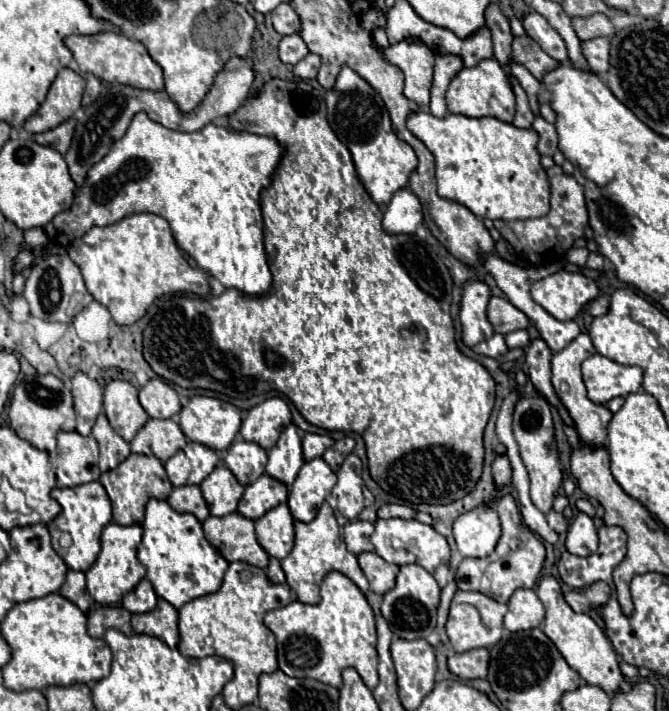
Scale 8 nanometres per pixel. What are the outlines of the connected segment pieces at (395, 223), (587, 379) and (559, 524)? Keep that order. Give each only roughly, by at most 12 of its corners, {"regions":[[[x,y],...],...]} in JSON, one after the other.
{"regions":[[[410,188],[398,190],[384,208],[388,234],[414,234],[422,204]],[[600,354],[582,362],[588,398],[642,390],[642,370]],[[550,510],[546,514],[554,532],[564,534],[568,522],[562,514]]]}

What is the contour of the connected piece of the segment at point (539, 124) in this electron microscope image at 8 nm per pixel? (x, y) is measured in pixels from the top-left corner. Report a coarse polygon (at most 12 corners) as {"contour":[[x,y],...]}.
{"contour":[[536,118],[532,128],[538,132],[538,152],[552,156],[558,150],[554,124]]}

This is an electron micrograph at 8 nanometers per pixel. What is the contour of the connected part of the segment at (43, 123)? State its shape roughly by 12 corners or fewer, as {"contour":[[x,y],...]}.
{"contour":[[62,68],[24,130],[38,134],[72,118],[86,82]]}

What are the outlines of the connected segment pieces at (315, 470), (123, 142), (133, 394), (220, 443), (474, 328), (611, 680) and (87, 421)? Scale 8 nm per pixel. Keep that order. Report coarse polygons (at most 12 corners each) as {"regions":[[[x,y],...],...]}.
{"regions":[[[322,458],[304,462],[288,494],[292,516],[312,522],[336,474]],[[148,114],[50,222],[152,212],[224,288],[268,292],[260,192],[282,148]],[[126,380],[104,388],[104,412],[130,442],[150,418]],[[194,396],[180,412],[188,440],[224,452],[240,410]],[[470,282],[460,302],[462,342],[494,336],[486,318],[490,288]],[[542,576],[544,634],[564,660],[608,694],[622,686],[618,656],[588,614]],[[84,372],[72,378],[76,432],[90,436],[102,412],[102,388]]]}

